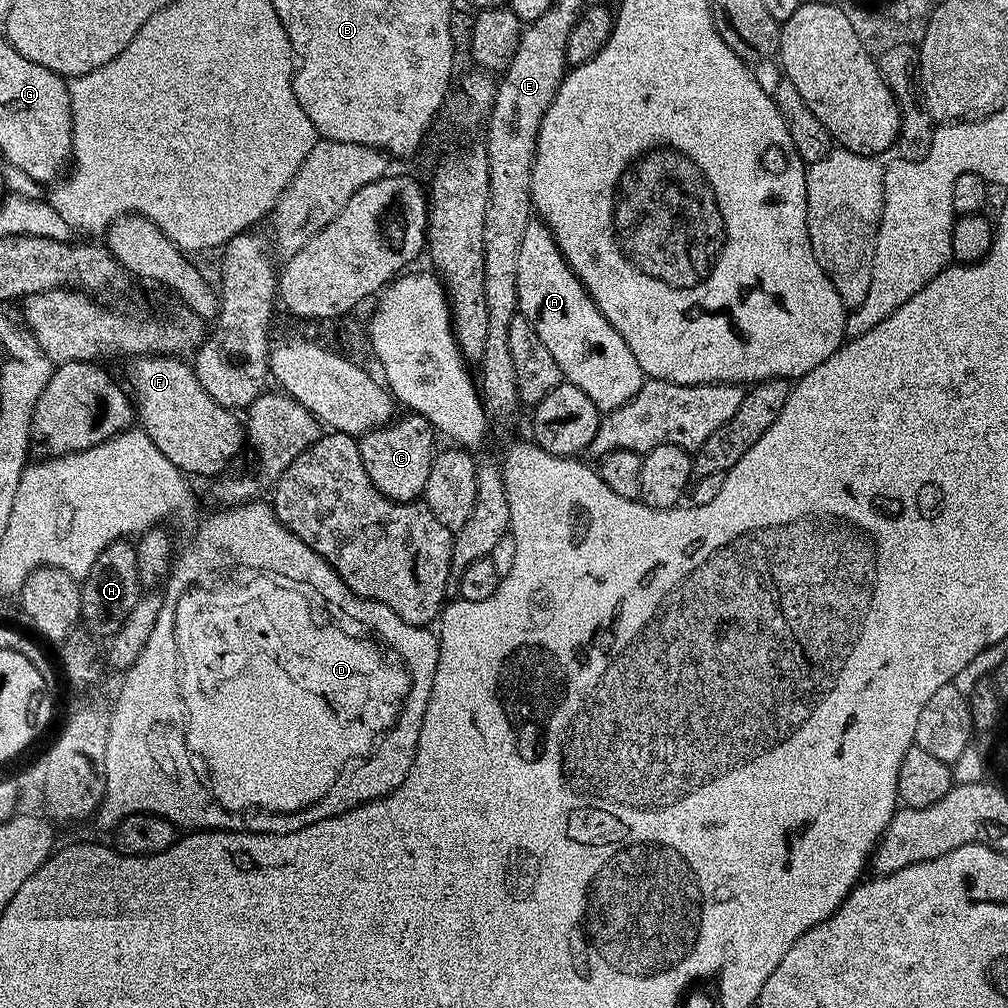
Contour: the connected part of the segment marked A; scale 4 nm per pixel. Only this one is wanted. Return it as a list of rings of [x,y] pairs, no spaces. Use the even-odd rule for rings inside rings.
[[[543,222],[528,223],[526,234],[522,234],[522,246],[518,254],[518,302],[520,303],[519,315],[527,318],[534,326],[534,330],[538,330],[538,338],[542,338],[546,350],[554,354],[554,362],[558,362],[565,381],[585,392],[596,403],[601,413],[614,411],[618,406],[630,402],[634,394],[638,394],[646,377],[638,366],[630,346],[622,338],[622,334],[618,334],[618,330],[610,326],[602,310],[598,310],[591,294],[584,289],[584,283],[576,277],[576,272],[560,253],[556,237]]]

